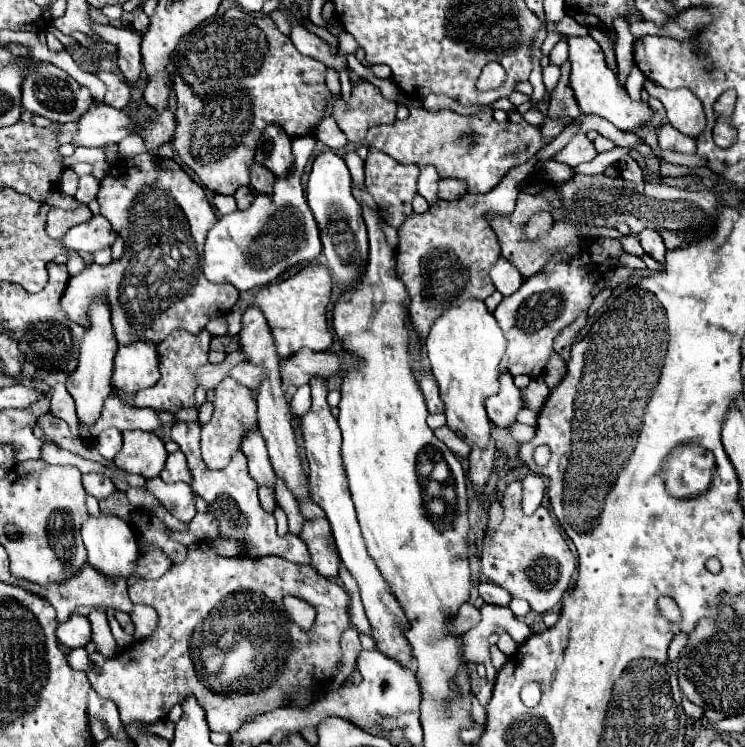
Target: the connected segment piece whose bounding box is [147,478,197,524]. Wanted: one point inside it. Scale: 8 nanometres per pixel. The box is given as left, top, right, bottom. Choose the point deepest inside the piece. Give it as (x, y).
(178, 498)

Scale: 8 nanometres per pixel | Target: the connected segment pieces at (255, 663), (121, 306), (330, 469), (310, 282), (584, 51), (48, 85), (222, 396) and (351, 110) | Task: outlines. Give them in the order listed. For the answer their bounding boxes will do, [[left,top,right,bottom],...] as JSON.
[[87,542,351,730],[61,152,239,344],[301,378,411,668],[251,264,333,360],[567,36,661,132],[23,62,93,124],[201,378,257,468],[329,80,397,144]]

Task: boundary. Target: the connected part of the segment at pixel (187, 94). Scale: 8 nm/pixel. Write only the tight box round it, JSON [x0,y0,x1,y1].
[173,8,331,196]

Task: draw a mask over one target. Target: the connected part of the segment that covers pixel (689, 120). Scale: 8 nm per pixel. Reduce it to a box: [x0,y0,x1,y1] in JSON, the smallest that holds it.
[645,80,705,136]

